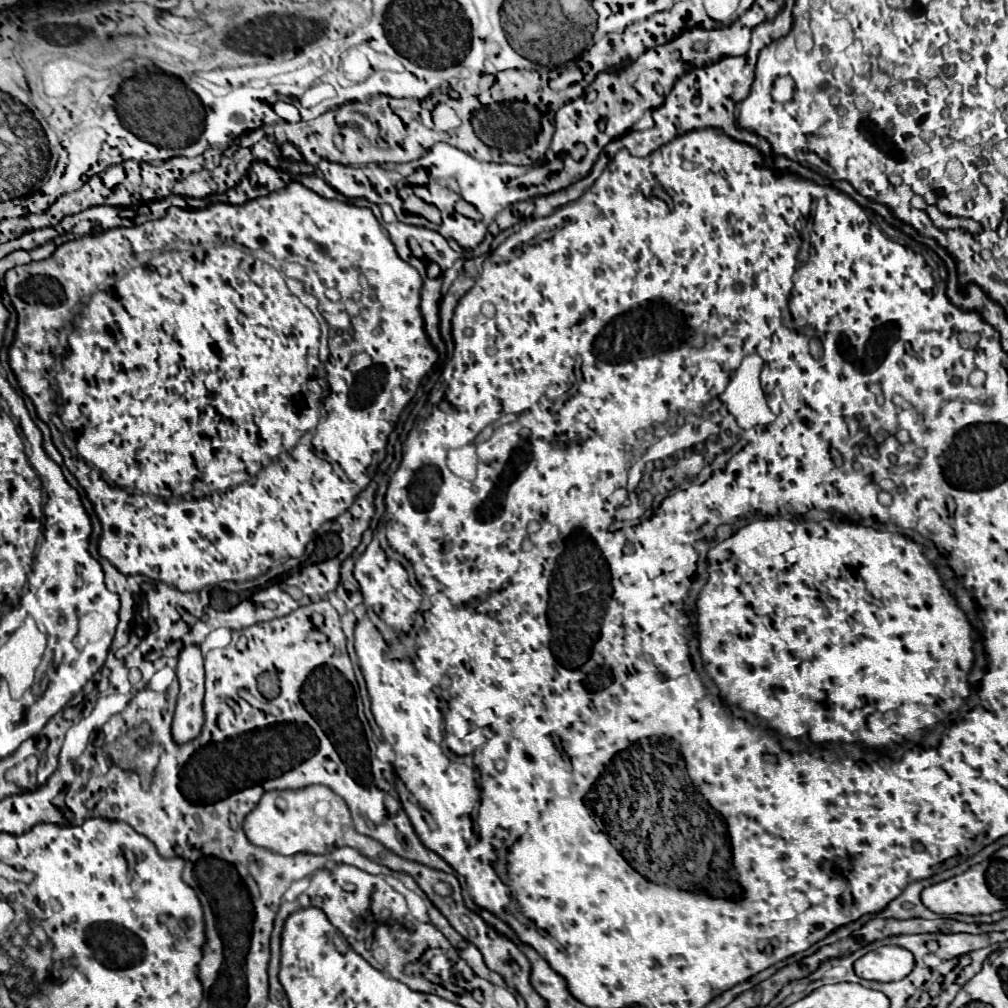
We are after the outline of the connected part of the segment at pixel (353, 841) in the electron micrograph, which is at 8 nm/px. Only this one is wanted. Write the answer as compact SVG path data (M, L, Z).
M310 785L300 791L268 791L264 793L258 807L246 817L244 821L246 837L252 845L270 849L280 855L294 855L294 853L310 853L310 855L328 855L332 849L338 847L352 847L360 851L364 857L392 869L404 871L414 879L420 879L420 863L406 861L392 851L388 851L378 841L360 835L352 827L350 811L334 791L324 785Z

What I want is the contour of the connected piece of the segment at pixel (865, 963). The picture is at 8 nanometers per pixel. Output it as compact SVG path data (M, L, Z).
M886 945L868 951L854 963L854 971L858 977L880 983L900 981L908 977L912 969L914 969L914 955L908 949L896 945Z

